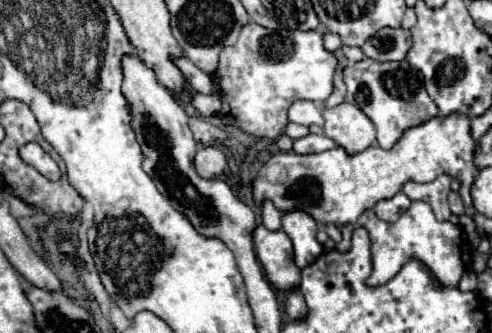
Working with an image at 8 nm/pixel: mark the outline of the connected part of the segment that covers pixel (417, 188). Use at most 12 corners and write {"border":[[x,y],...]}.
{"border":[[451,177],[405,183],[403,193],[433,207],[439,221],[451,217],[447,195]]}

